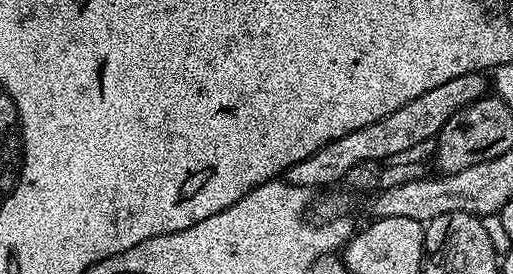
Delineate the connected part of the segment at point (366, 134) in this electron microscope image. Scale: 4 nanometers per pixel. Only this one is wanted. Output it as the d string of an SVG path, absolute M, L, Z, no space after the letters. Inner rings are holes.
M467 72L458 74L458 78L450 78L450 82L442 82L442 86L434 86L434 90L426 90L426 94L418 94L414 102L406 102L402 110L394 110L394 114L386 114L378 122L370 122L370 126L362 126L362 130L354 130L354 134L342 134L334 142L314 150L310 158L302 158L302 162L294 162L288 167L286 179L294 186L302 186L309 190L328 188L331 184L340 184L346 178L346 173L358 162L379 160L383 162L392 154L410 150L418 142L426 139L435 140L439 136L442 126L458 114L466 106L483 96L489 95L490 80L484 72Z

